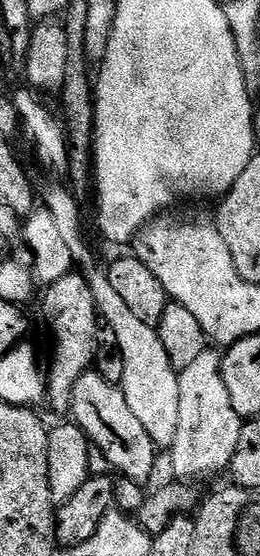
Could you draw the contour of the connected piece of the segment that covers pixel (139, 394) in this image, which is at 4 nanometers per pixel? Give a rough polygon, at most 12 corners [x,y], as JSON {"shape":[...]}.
{"shape":[[38,184],[121,349],[119,386],[156,448],[177,435],[180,381],[158,330],[95,267],[72,188]]}

